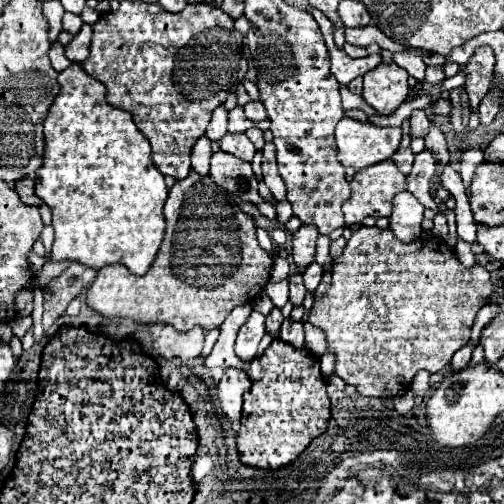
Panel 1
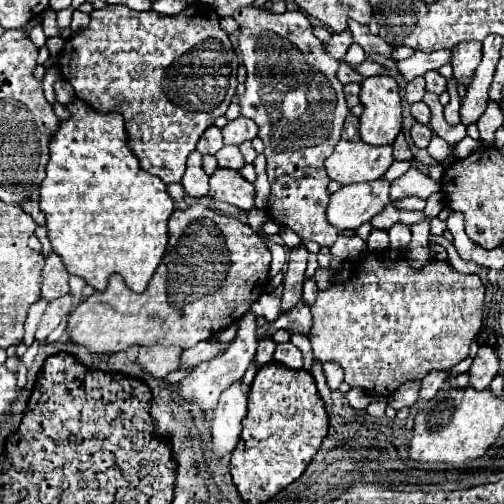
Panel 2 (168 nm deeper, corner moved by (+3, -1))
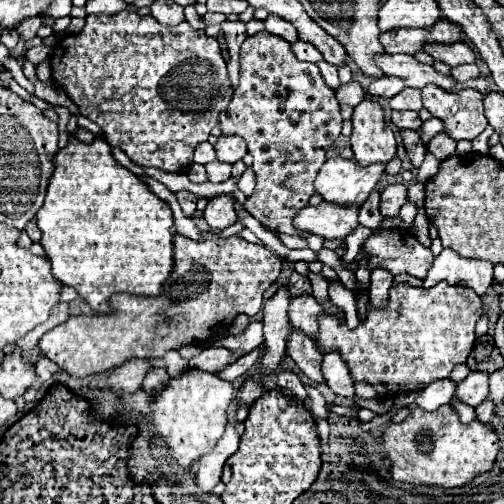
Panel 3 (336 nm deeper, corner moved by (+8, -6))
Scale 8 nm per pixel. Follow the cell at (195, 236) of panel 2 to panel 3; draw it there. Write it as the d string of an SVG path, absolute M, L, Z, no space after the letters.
M200 232L202 240L190 240L182 234L174 234L174 268L168 280L162 284L162 292L154 298L112 294L108 314L94 316L70 316L64 324L46 332L40 340L40 352L56 362L62 370L74 376L88 376L120 366L130 358L162 358L168 350L178 350L188 344L204 344L228 332L232 320L238 314L254 316L262 306L264 290L278 278L282 260L262 244L250 244L240 236L220 238L212 232Z

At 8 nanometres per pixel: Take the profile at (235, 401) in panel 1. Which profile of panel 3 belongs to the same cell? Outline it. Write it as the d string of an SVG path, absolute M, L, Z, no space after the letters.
M228 422L224 436L216 442L216 446L208 454L200 458L198 470L196 470L196 484L200 486L202 492L212 492L214 486L220 482L222 466L232 456L232 452L236 452L238 440L240 438L234 422Z

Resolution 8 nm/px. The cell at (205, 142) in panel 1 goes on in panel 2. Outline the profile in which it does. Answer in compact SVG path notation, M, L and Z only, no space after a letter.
M193 151L187 159L187 171L183 175L181 185L185 187L185 193L193 199L205 197L209 193L209 177L205 175L201 167L201 153Z

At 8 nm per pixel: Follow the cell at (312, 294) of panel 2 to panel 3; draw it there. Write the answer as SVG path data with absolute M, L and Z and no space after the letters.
M296 296L290 302L290 324L292 328L298 328L302 332L306 332L308 336L316 338L316 316L320 314L320 304L314 296Z

